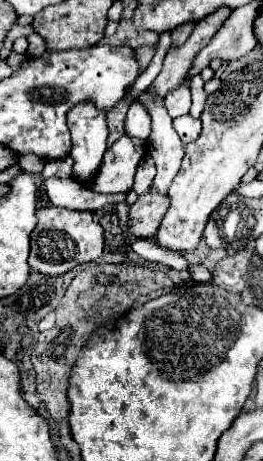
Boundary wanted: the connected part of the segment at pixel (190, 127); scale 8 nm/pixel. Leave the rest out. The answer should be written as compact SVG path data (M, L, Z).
M181 116L181 118L175 118L173 120L173 126L179 134L179 138L189 144L193 140L197 140L197 134L201 134L201 120L199 118L193 118L193 116Z

